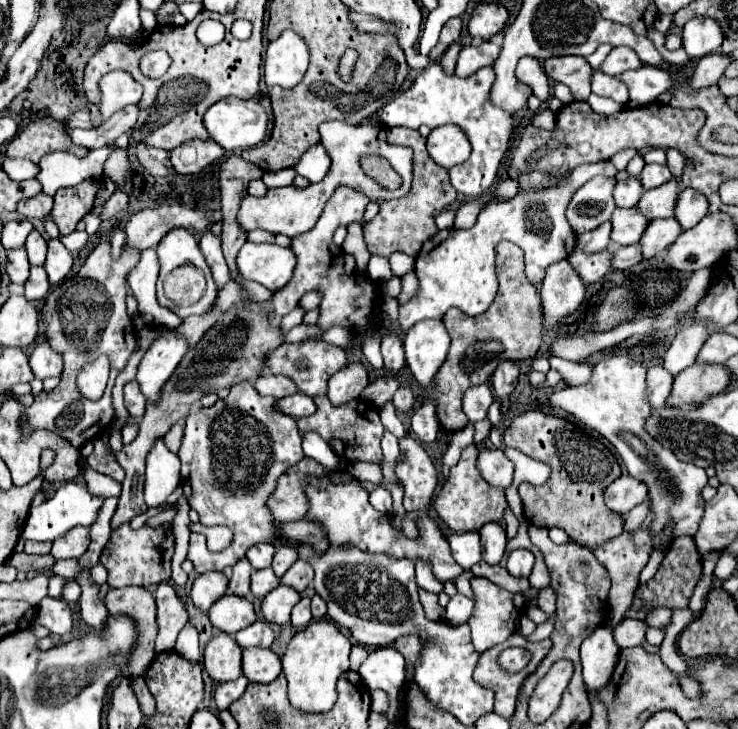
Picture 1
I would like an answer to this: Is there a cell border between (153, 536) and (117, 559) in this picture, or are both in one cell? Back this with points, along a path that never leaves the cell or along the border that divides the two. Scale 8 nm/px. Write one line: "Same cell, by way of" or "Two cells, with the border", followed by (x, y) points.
Same cell, by way of (148, 532)

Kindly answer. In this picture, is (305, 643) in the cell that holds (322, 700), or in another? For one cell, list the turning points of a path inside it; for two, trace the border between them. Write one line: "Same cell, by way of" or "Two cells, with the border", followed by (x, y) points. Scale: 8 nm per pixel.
Same cell, by way of (311, 672)

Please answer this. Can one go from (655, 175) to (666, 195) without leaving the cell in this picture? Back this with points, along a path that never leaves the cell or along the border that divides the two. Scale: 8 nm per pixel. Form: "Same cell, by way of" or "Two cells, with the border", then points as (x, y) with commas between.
Two cells, with the border (643, 190), (650, 190), (655, 189), (656, 187), (661, 187), (662, 185), (664, 185), (664, 183), (668, 183), (668, 181), (672, 178)

